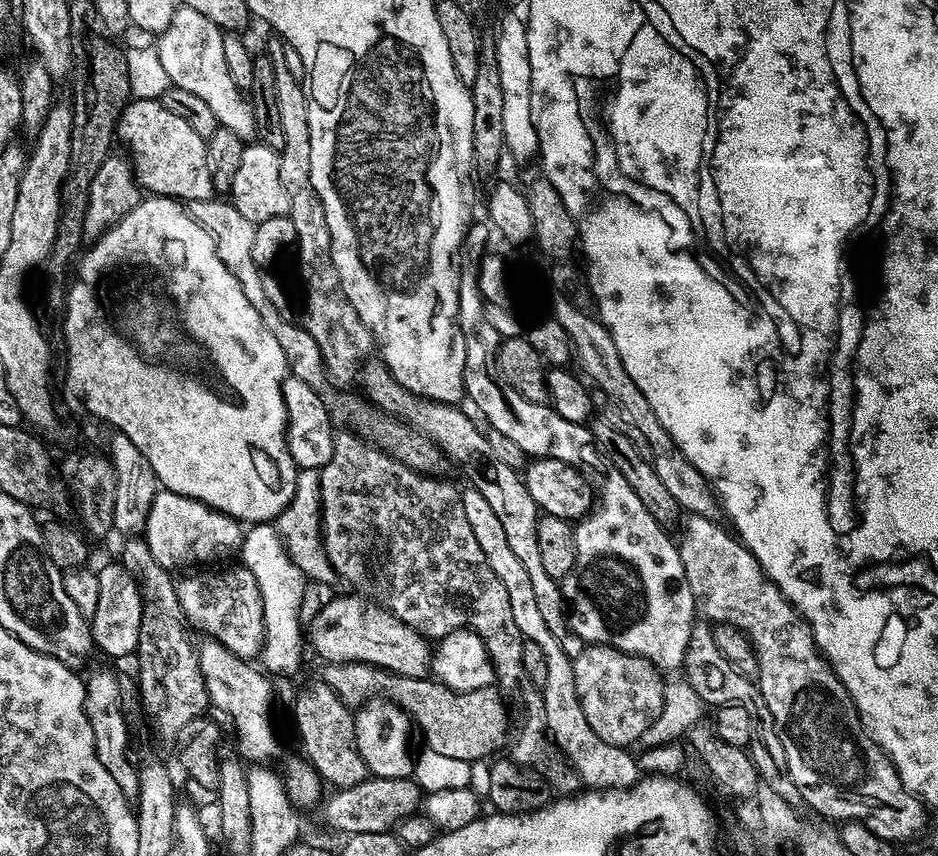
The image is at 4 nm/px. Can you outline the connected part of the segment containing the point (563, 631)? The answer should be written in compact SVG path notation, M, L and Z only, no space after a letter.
M378 356L369 357L360 370L358 377L359 384L362 384L361 391L365 399L375 408L413 426L421 433L427 435L435 445L447 457L448 455L456 460L463 472L469 479L469 485L486 499L494 514L498 517L498 522L505 531L506 542L510 550L517 555L518 562L526 569L530 583L533 586L534 598L537 599L538 610L541 611L542 618L545 619L546 626L558 638L562 650L568 657L575 659L586 647L584 640L578 638L571 632L564 619L564 600L561 598L559 581L549 577L543 569L542 558L539 555L537 522L540 511L537 504L530 497L530 492L526 490L523 477L517 469L507 466L506 462L499 461L491 451L489 442L484 436L484 432L479 429L457 405L444 404L438 400L426 399L418 396L408 388L402 386L390 374L389 368Z

